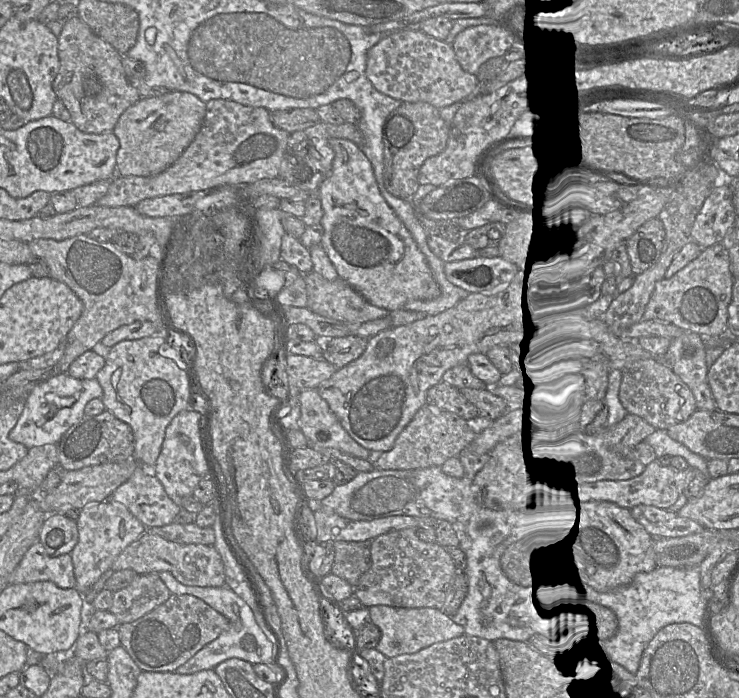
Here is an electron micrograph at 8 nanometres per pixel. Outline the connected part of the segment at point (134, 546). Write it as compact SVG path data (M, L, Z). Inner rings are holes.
M148 529L128 545L111 566L111 571L123 569L131 569L137 574L167 571L180 583L188 586L222 587L225 585L224 564L213 545L176 543Z

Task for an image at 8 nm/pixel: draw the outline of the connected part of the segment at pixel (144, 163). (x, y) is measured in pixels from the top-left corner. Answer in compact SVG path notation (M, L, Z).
M172 91L142 97L121 114L112 131L120 143L116 175L149 177L164 171L194 140L205 114L206 103L188 92Z

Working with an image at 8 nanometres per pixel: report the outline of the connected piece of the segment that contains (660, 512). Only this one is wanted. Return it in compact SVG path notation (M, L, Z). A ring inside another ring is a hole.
M637 505L631 508L630 512L653 538L683 537L699 533L704 529L696 521L679 516L676 511L652 505Z

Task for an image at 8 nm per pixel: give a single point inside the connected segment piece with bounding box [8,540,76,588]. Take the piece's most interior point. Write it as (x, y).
(36, 565)

